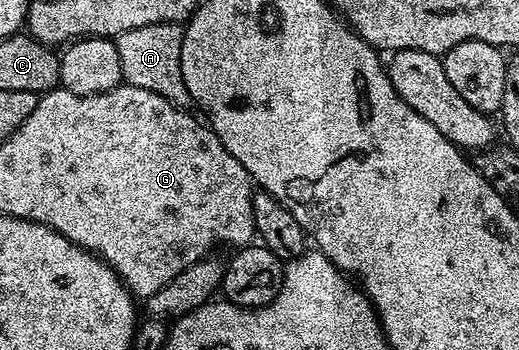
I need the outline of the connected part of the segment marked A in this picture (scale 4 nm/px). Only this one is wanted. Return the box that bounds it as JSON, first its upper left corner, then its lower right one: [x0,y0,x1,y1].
[115,22,191,107]

